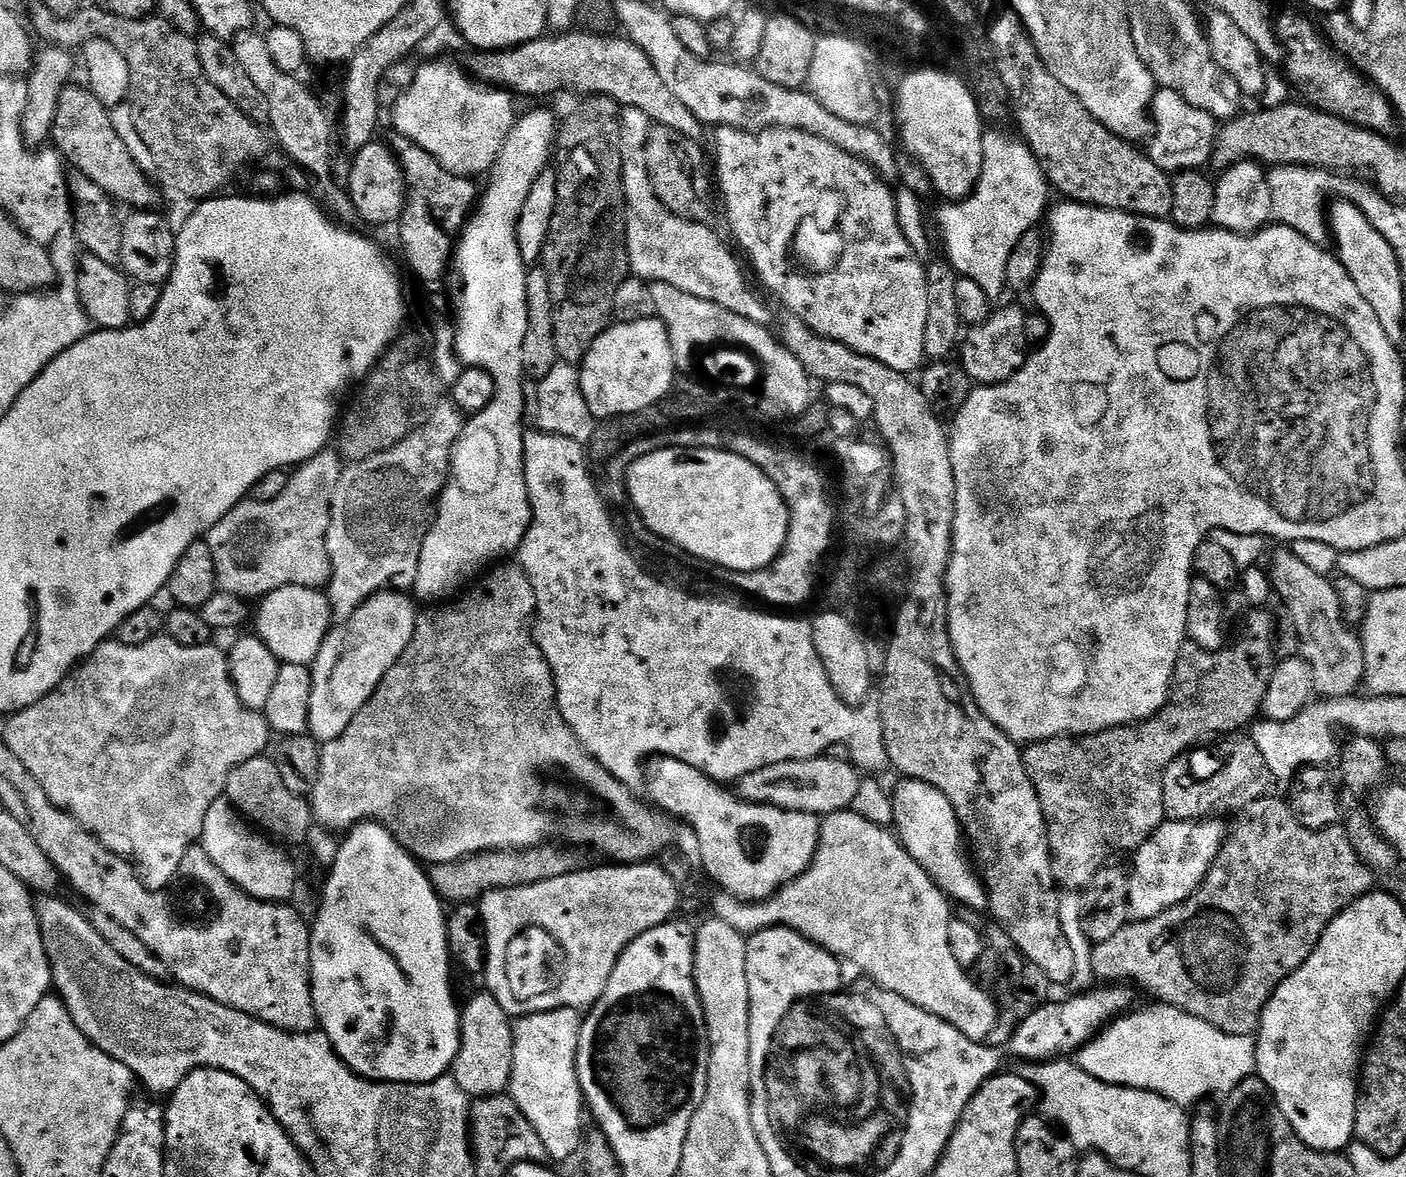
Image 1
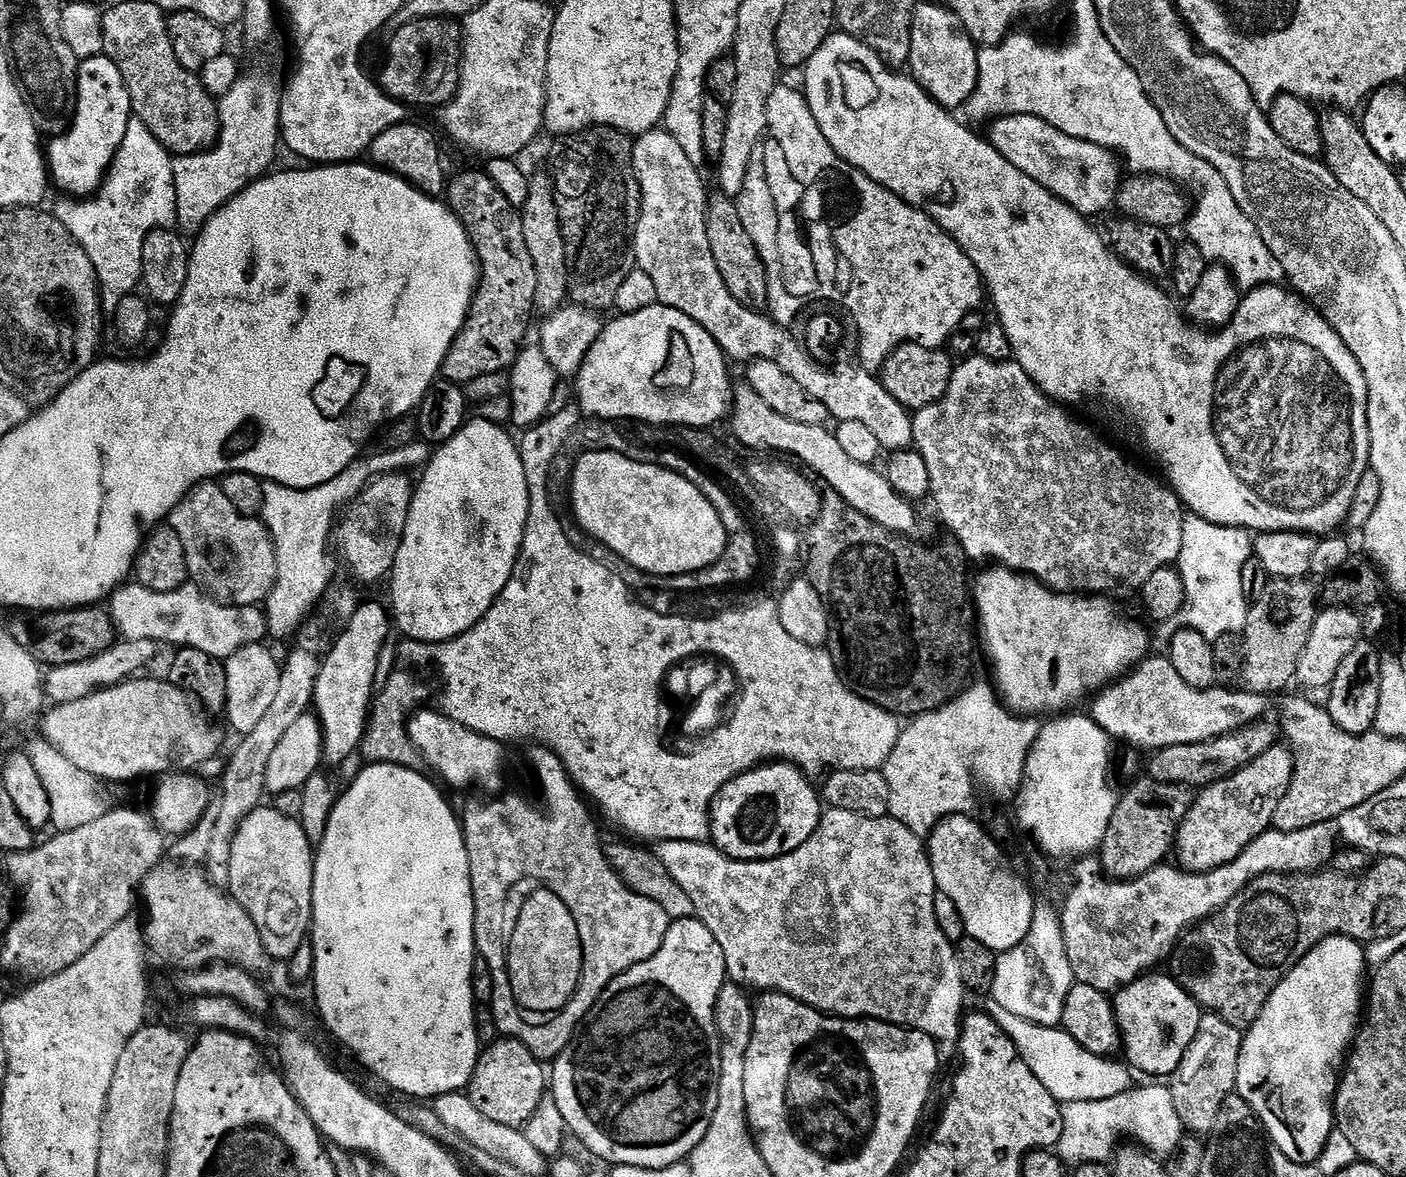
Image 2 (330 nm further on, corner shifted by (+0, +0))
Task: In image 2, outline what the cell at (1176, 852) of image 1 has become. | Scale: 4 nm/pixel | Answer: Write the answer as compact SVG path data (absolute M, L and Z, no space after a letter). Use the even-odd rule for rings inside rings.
M1278 742L1234 775L1203 787L1197 800L1195 797L1189 805L1177 832L1176 850L1182 856L1181 865L1188 870L1208 872L1238 857L1258 835L1271 827L1275 819L1275 805L1264 803L1264 798L1279 801L1287 791L1294 772L1291 749Z

